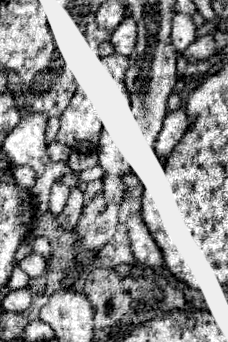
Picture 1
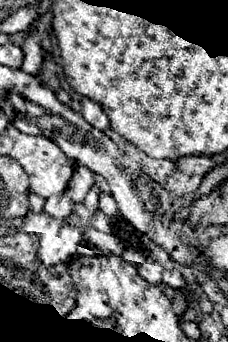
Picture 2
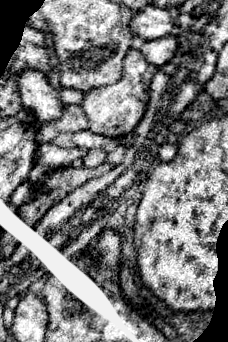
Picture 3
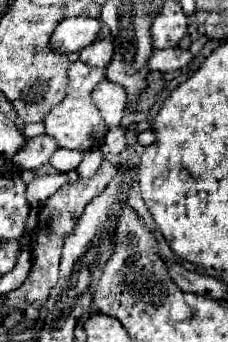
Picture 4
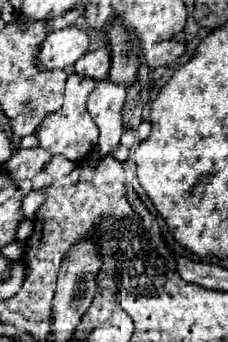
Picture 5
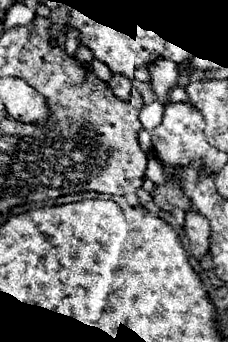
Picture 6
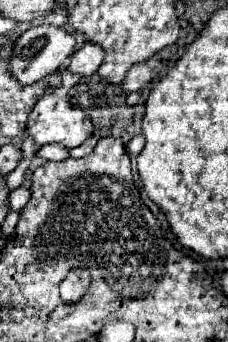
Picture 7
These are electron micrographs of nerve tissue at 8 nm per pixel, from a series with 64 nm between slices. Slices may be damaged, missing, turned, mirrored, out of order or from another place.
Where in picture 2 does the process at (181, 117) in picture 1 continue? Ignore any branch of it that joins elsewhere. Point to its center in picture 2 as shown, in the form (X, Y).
(91, 109)

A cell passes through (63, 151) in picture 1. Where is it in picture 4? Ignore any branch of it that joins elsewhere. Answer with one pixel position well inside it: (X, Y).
(39, 150)

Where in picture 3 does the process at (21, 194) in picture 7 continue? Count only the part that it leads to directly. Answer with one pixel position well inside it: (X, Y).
(50, 154)

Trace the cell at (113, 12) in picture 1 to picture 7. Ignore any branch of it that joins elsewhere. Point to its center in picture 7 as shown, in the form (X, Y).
(43, 49)

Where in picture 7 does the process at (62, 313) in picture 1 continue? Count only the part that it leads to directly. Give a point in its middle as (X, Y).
(115, 341)

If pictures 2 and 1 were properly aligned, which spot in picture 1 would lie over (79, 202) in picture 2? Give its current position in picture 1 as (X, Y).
(64, 167)

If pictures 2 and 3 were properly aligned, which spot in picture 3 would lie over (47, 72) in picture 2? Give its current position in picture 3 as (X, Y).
(213, 105)

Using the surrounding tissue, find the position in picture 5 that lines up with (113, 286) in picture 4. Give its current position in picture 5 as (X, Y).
(113, 295)

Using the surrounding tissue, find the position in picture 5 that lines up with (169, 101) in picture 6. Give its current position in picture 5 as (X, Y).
(37, 151)

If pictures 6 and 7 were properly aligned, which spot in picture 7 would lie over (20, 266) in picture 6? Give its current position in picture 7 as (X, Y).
(227, 227)

